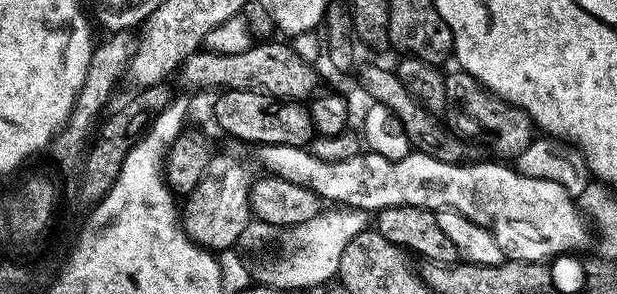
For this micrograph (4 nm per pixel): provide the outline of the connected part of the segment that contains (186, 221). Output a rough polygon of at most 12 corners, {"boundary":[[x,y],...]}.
{"boundary":[[210,157],[179,210],[190,243],[236,247],[251,221],[251,177]]}

